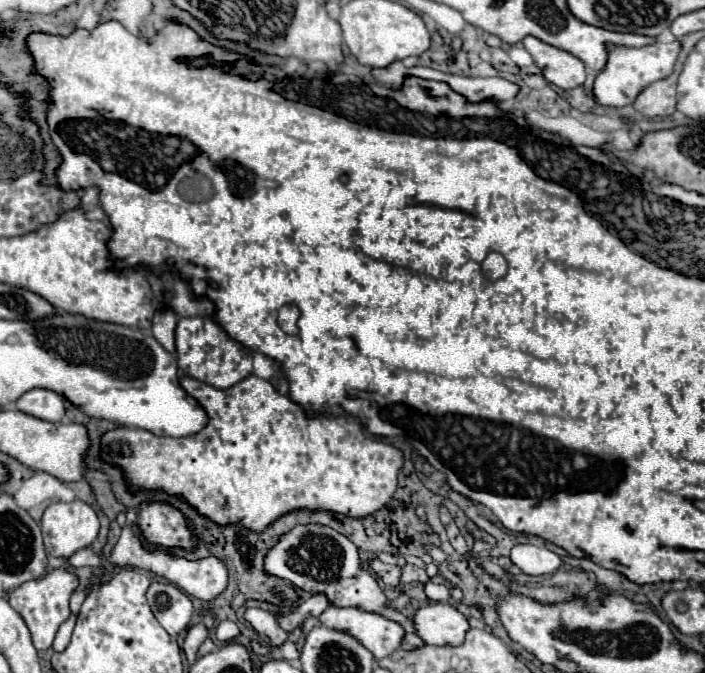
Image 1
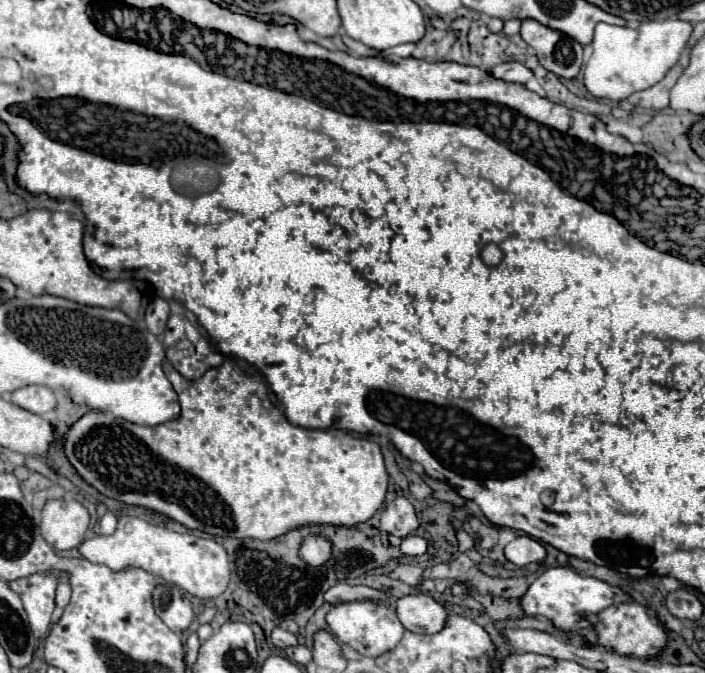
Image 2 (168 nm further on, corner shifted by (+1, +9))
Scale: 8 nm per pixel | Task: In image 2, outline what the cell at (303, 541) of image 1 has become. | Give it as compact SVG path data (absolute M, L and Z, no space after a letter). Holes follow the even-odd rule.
M317 535L307 537L301 545L299 557L309 565L319 567L331 559L331 543L325 537L317 537Z

